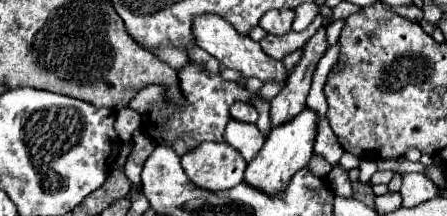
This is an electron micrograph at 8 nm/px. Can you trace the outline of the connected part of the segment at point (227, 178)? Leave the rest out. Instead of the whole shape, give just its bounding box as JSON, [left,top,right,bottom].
[180,143,246,191]

